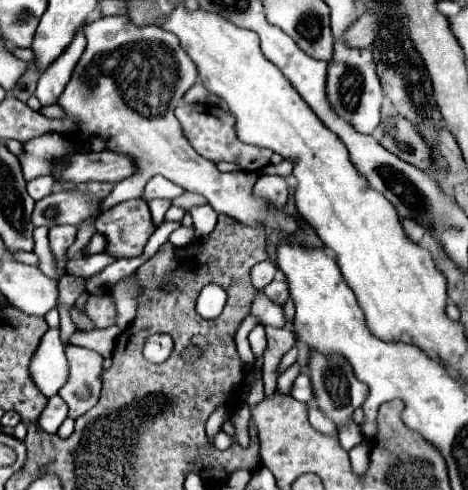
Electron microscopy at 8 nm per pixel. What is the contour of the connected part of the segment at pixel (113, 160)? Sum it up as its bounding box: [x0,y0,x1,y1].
[62,151,136,183]

